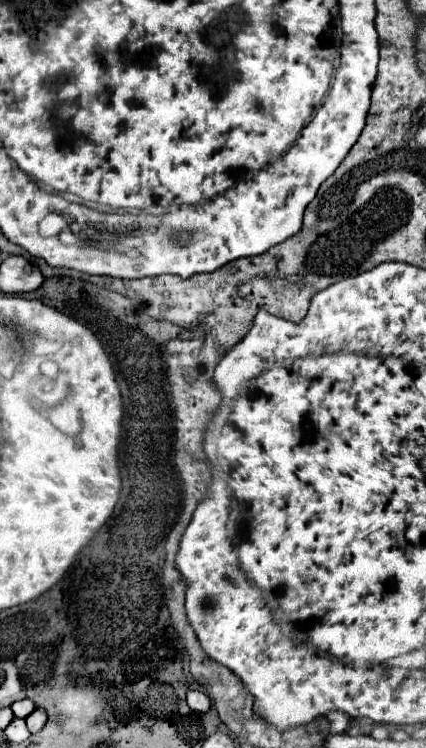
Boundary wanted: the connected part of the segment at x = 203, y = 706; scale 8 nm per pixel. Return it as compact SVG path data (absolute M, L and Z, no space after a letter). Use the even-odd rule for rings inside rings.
M192 689L188 691L188 707L196 713L206 713L210 709L210 699L204 691L198 691L198 689Z

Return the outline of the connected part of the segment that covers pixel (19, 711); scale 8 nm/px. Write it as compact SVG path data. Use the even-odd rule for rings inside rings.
M22 699L22 701L18 701L18 703L14 703L12 705L12 711L14 711L14 715L16 717L28 717L32 711L36 709L36 705L30 701L30 699Z

